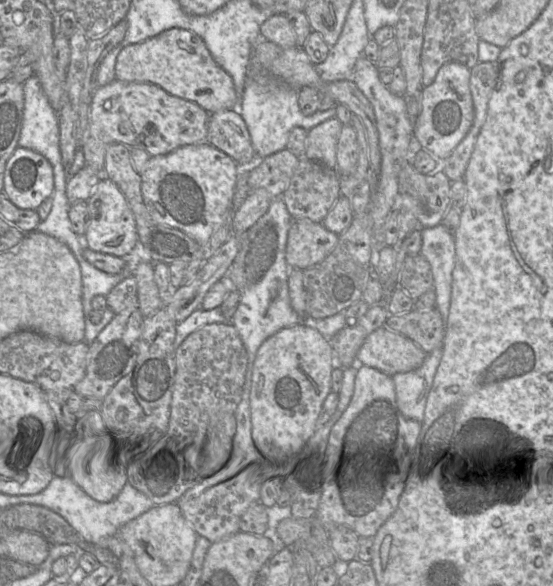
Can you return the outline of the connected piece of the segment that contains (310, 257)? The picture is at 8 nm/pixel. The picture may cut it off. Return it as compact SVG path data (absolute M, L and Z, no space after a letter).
M306 218L292 219L288 231L285 260L289 268L305 270L322 262L334 249L338 235L327 230L323 223L316 223Z

